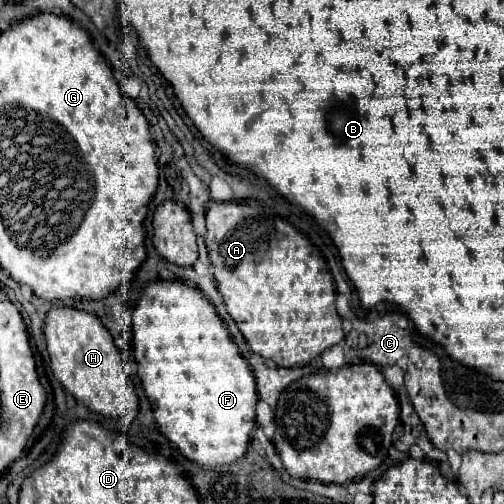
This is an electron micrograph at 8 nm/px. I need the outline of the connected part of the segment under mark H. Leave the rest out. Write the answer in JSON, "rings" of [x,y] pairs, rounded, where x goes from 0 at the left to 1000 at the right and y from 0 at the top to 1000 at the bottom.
{"rings":[[[105,607],[85,647],[99,728],[115,758],[145,786],[149,804],[165,800],[177,813],[238,831],[256,843],[272,823],[272,784],[256,750],[238,694],[200,635],[169,615]]]}

